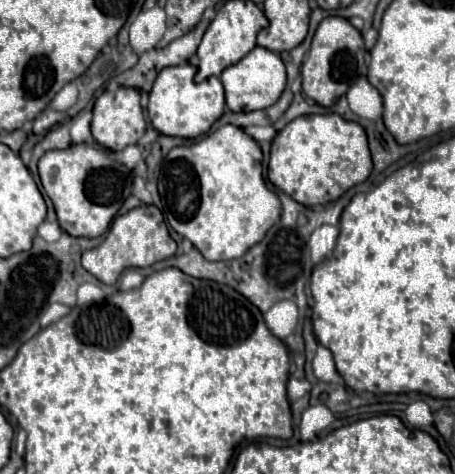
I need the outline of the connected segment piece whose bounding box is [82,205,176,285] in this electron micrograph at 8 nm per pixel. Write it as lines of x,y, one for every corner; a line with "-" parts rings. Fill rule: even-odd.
142,205
114,219
104,243
96,249
82,253
82,267
88,273
92,273
98,281
112,285
116,283
124,267
150,267
156,261
172,257
174,253
176,253
176,243
168,235
168,227
164,223
162,213
154,205

